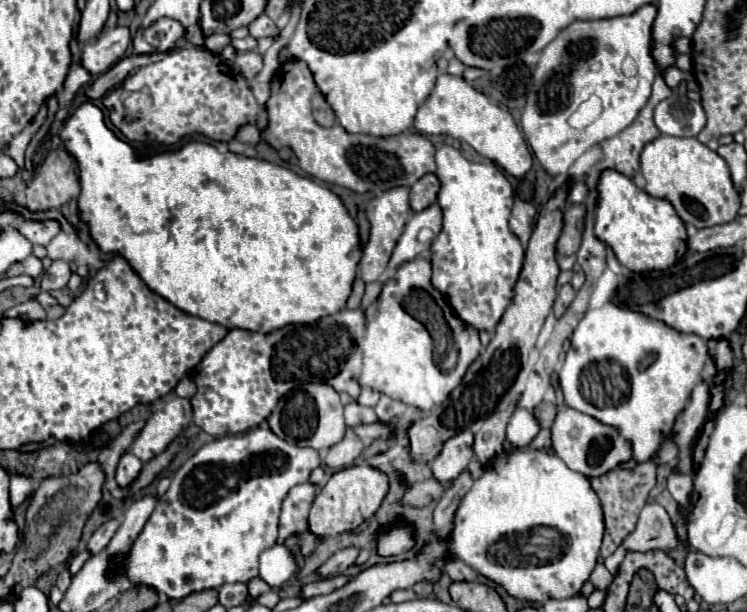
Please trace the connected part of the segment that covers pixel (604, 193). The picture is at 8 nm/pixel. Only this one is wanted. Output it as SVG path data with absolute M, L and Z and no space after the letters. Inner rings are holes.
M604 171L598 181L598 207L594 235L608 243L618 261L636 273L664 271L678 261L680 243L686 239L684 221L676 215L672 203L656 199L618 171Z

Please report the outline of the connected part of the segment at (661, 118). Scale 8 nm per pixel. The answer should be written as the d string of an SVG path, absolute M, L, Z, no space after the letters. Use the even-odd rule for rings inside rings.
M672 95L656 105L654 123L664 135L696 137L706 125L706 115L700 103Z

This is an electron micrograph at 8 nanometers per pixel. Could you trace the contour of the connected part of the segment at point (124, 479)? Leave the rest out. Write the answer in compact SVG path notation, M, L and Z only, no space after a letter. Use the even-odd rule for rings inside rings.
M126 453L120 463L118 463L118 469L116 469L116 483L118 487L128 487L142 471L142 461L132 455L132 453Z

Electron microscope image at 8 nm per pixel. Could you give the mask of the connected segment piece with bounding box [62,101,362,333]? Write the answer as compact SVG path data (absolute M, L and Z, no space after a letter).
M90 101L80 105L72 113L72 119L62 129L62 143L64 143L64 147L68 147L68 151L72 151L72 155L76 155L76 161L80 163L82 193L78 197L78 207L80 207L82 219L90 225L90 233L96 239L98 247L106 253L118 253L118 255L120 255L120 247L124 247L124 259L144 279L144 283L152 291L156 291L158 295L162 295L164 299L168 299L170 303L180 307L182 311L196 315L196 317L202 317L202 319L208 319L212 323L220 323L226 329L238 327L238 329L248 329L248 331L270 333L270 331L282 329L290 323L300 323L300 325L314 323L320 317L338 313L340 309L346 307L346 301L350 297L352 283L354 283L354 277L356 277L358 261L360 261L360 255L362 255L362 241L360 241L358 225L350 217L350 213L344 207L344 203L340 201L340 197L334 195L330 189L318 185L310 177L300 177L294 171L284 169L284 167L274 165L274 163L268 163L268 161L250 159L250 157L236 155L236 153L230 153L230 151L220 153L214 145L194 143L194 141L184 145L180 151L158 153L158 155L148 157L148 159L138 159L134 149L126 141L118 139L106 127L102 109L98 109Z

